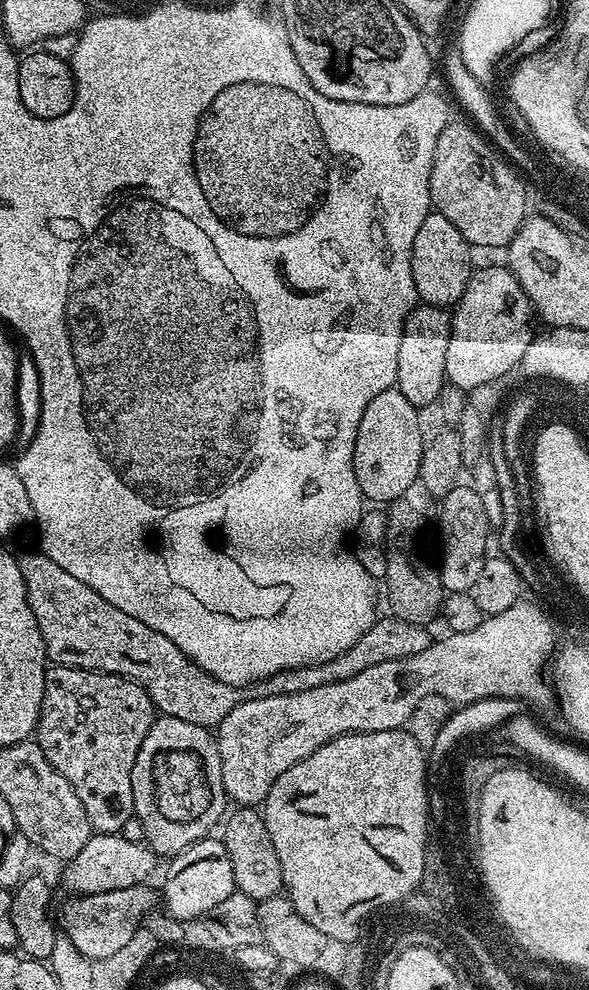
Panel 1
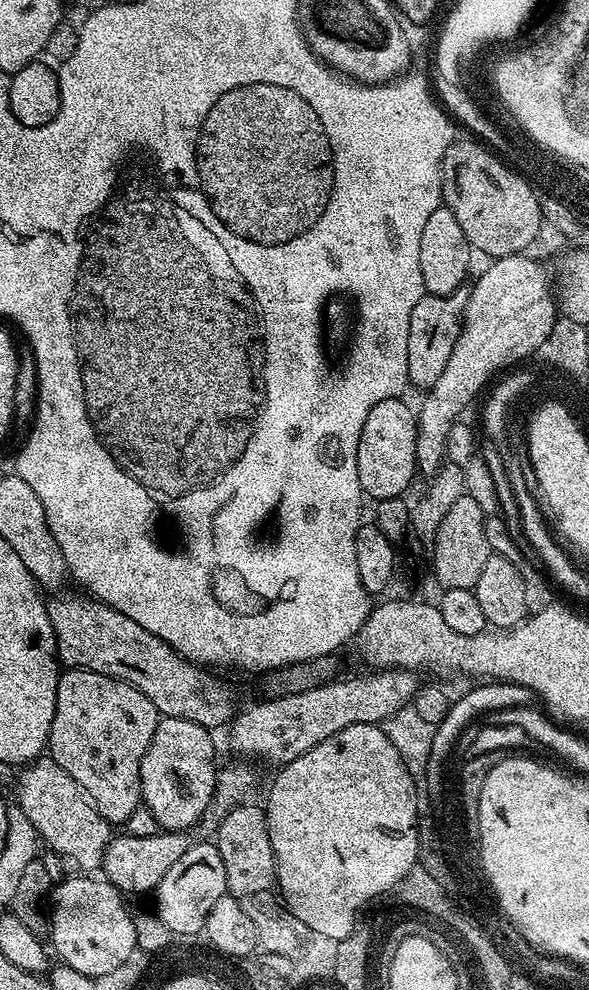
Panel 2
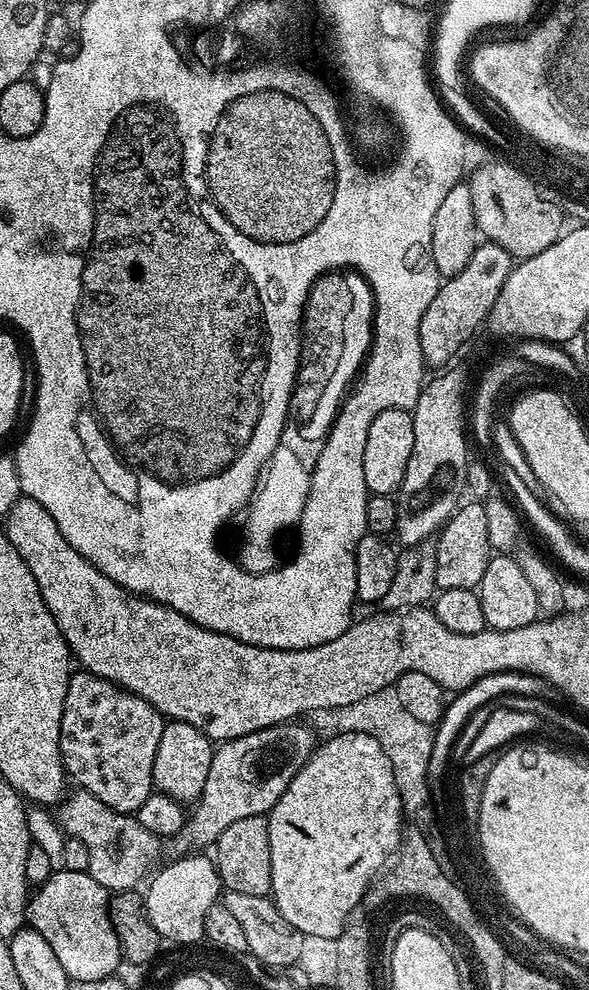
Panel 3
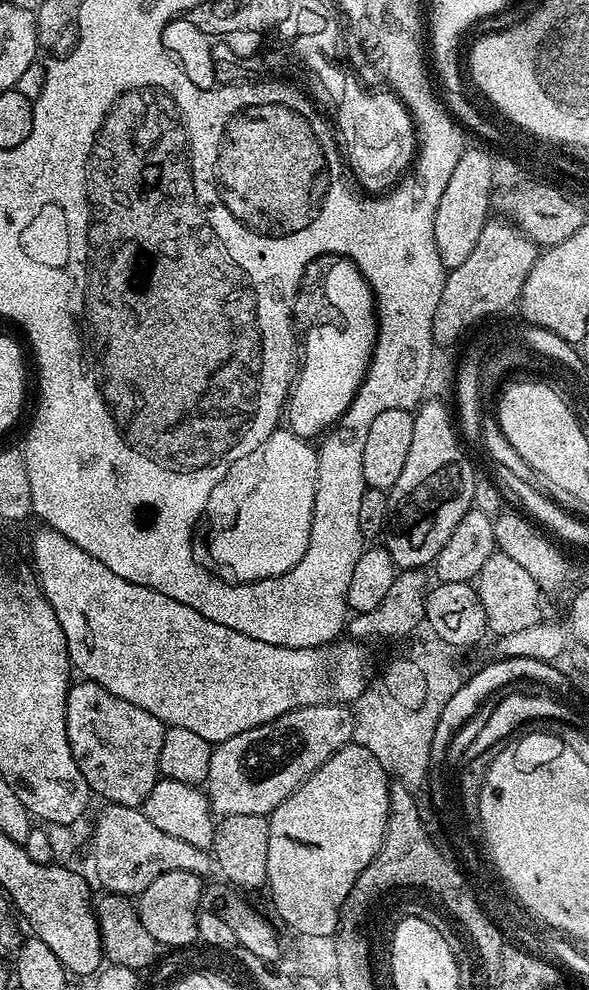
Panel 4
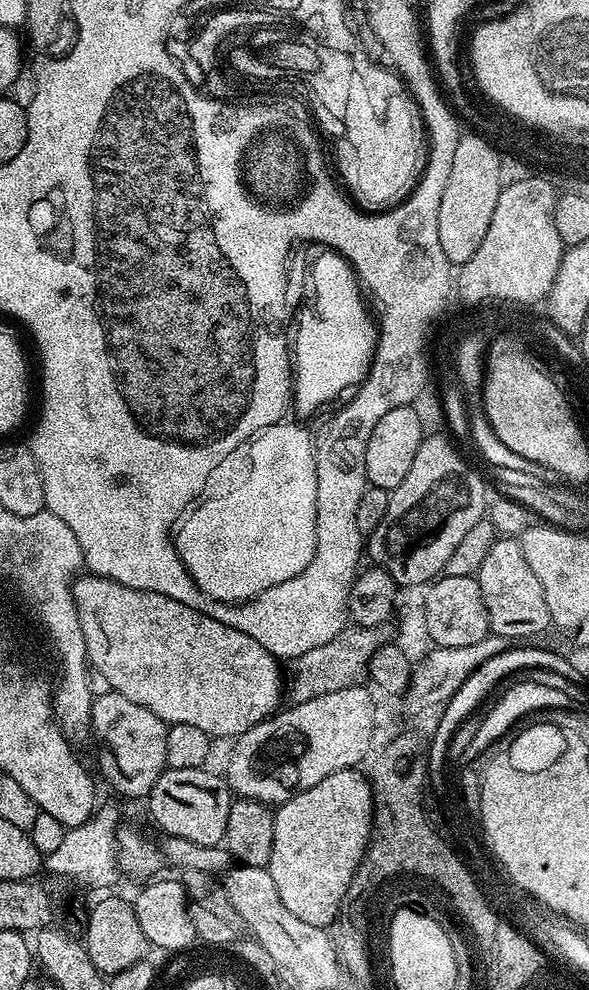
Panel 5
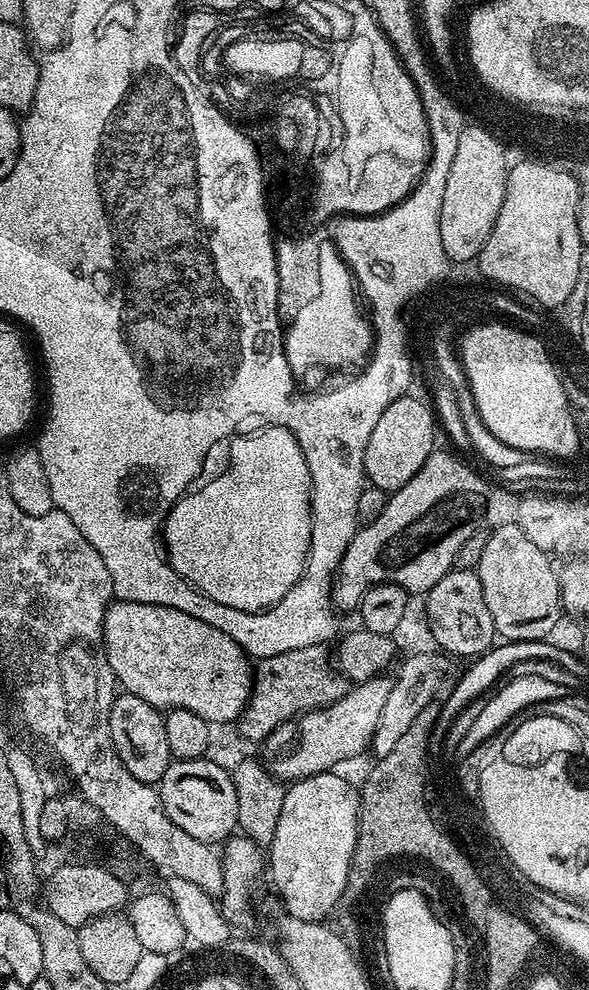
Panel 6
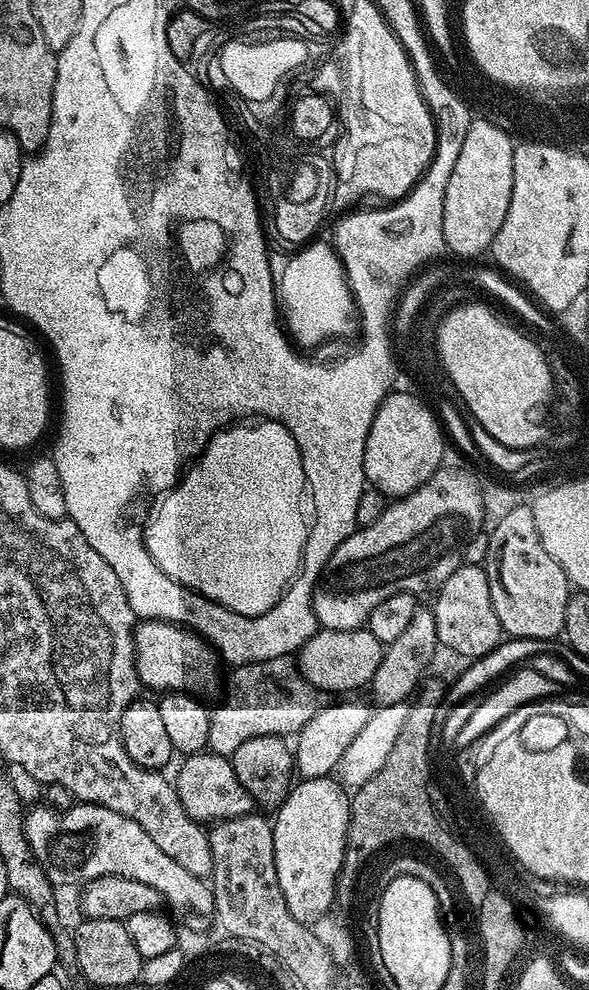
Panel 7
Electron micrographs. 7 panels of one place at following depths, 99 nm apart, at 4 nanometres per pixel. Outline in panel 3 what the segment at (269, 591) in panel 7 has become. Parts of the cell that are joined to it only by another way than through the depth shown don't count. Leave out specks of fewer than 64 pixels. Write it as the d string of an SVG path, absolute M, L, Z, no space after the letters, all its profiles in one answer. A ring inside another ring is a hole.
M286 446L276 448L260 473L256 490L246 508L248 521L244 524L244 537L240 540L238 555L238 563L244 571L259 574L277 567L276 539L287 528L295 529L299 525L311 485L310 468L306 461Z

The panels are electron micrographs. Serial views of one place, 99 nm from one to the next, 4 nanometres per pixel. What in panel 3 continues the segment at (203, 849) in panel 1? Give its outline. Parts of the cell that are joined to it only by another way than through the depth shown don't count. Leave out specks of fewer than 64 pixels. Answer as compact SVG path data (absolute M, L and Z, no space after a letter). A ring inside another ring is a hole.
M181 855L173 864L166 865L164 869L161 867L147 881L148 893L142 896L144 909L154 930L158 930L161 941L196 944L205 939L206 914L210 914L210 910L221 899L222 885L215 863L204 856L207 855Z

